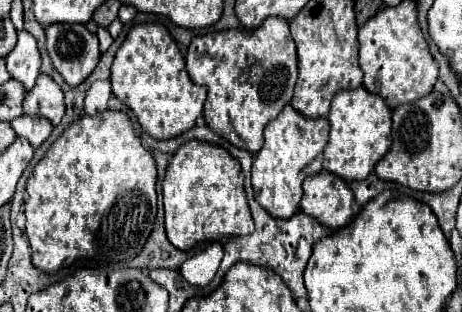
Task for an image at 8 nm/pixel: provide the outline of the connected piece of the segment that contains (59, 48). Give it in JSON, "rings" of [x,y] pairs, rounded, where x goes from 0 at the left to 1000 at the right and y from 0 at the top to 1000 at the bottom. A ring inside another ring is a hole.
{"rings":[[[117,74],[100,87],[100,157],[121,228],[147,272],[173,272],[212,208],[212,119],[173,74]]]}

